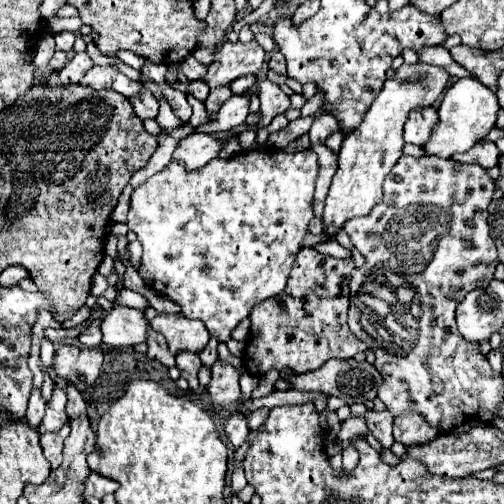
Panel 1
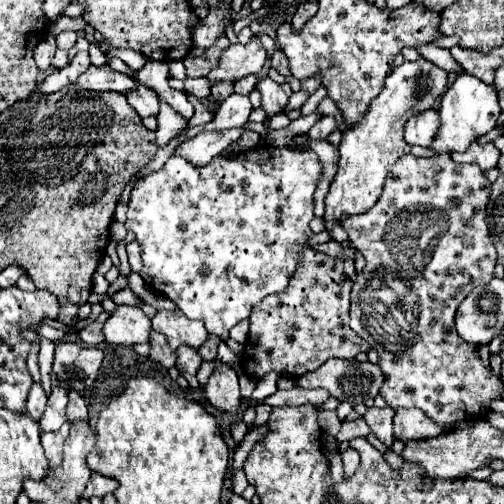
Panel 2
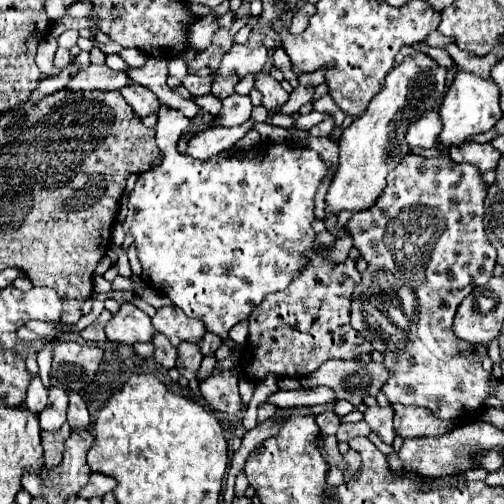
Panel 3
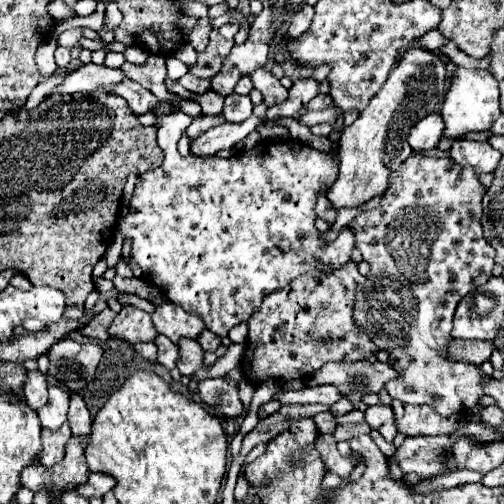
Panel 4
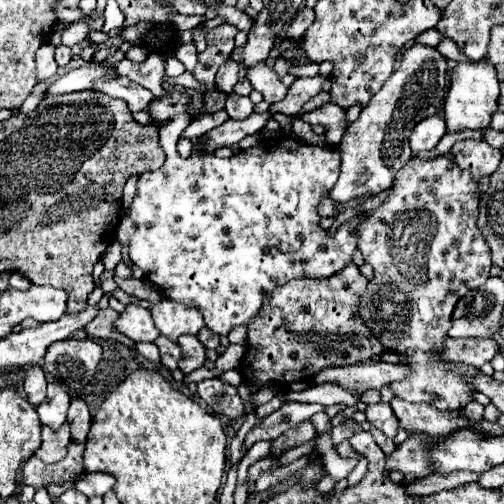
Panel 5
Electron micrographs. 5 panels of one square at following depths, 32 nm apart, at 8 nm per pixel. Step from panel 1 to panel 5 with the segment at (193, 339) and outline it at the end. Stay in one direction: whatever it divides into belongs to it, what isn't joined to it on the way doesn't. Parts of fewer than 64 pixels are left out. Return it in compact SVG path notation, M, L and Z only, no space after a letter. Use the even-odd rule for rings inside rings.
M160 300L152 306L152 320L160 334L168 336L172 342L182 334L198 334L204 328L204 320L196 308L186 308L174 300Z

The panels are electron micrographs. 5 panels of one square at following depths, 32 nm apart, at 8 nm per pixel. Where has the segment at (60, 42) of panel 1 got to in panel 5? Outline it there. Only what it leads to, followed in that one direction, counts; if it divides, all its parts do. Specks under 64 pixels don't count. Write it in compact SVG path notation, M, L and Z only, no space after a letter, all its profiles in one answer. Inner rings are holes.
M78 22L78 24L72 24L69 28L62 32L62 44L64 46L76 46L80 42L88 37L88 24L84 22Z

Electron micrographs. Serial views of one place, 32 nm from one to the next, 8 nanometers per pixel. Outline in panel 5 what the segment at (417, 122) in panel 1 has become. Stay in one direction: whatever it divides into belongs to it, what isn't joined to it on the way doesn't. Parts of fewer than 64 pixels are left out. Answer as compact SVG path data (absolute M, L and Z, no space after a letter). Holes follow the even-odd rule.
M436 114L436 116L428 116L426 120L420 120L412 134L410 134L410 148L412 152L424 152L424 150L432 150L440 138L446 134L446 124L444 120Z

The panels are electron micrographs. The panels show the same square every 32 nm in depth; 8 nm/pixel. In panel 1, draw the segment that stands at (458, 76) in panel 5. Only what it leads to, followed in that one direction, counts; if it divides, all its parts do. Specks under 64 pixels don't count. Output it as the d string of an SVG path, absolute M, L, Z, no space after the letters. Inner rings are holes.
M472 78L458 80L450 90L446 90L444 100L438 108L438 124L432 130L432 136L428 144L424 144L426 156L444 156L450 158L456 152L466 152L472 148L472 144L480 142L496 124L496 112L498 112L498 98L492 90L488 90L482 82Z

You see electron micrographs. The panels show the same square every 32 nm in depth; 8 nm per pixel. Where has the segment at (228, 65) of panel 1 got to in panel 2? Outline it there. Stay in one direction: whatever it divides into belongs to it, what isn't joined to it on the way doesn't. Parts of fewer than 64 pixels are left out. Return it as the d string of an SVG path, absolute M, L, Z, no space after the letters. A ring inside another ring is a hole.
M254 36L248 44L234 43L224 48L218 58L218 64L206 76L210 84L218 84L222 80L238 80L248 74L258 74L266 62L266 50L260 40Z

